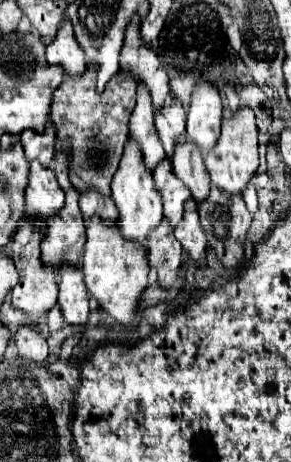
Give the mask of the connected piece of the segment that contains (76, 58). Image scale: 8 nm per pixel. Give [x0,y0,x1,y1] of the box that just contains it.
[47,22,85,76]

